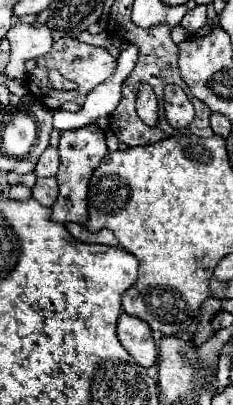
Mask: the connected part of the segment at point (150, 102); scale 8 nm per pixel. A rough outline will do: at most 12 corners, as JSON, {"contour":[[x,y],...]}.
{"contour":[[143,83],[137,92],[136,109],[147,125],[157,123],[157,97]]}

